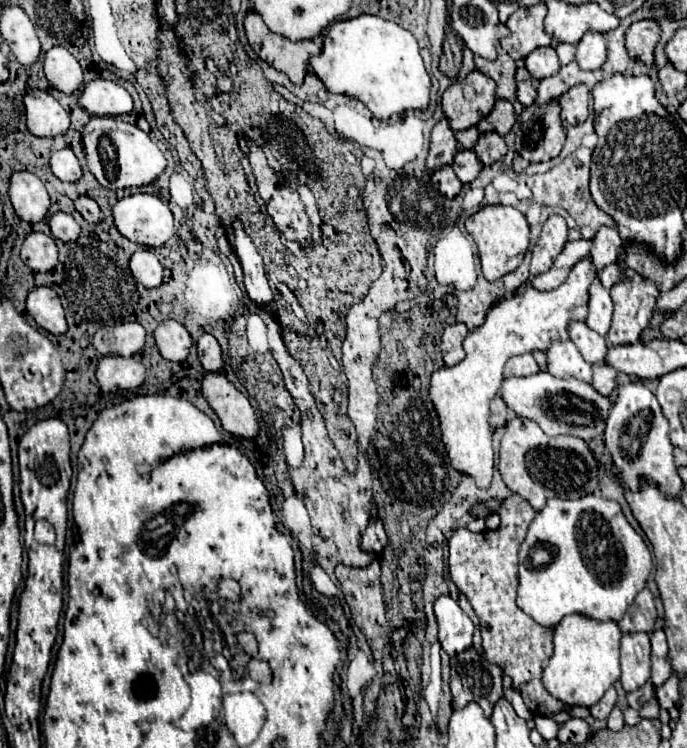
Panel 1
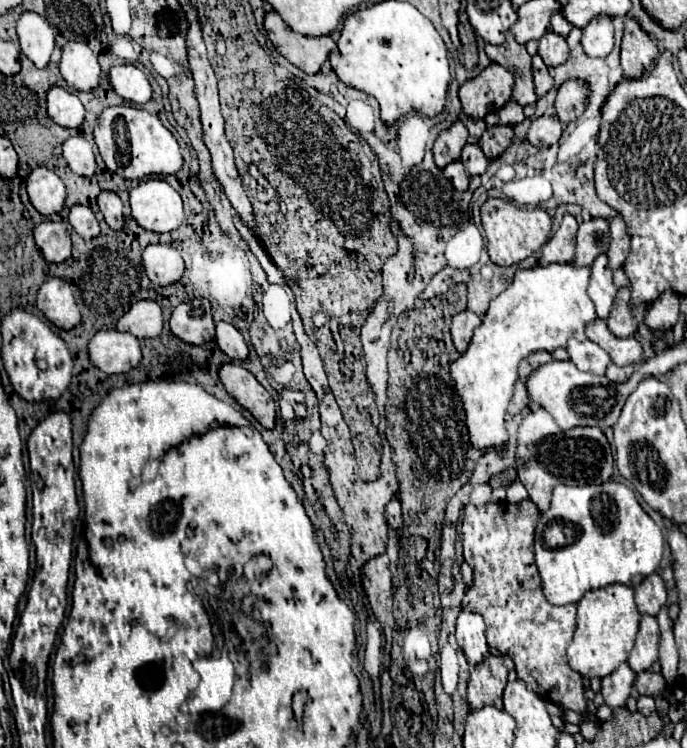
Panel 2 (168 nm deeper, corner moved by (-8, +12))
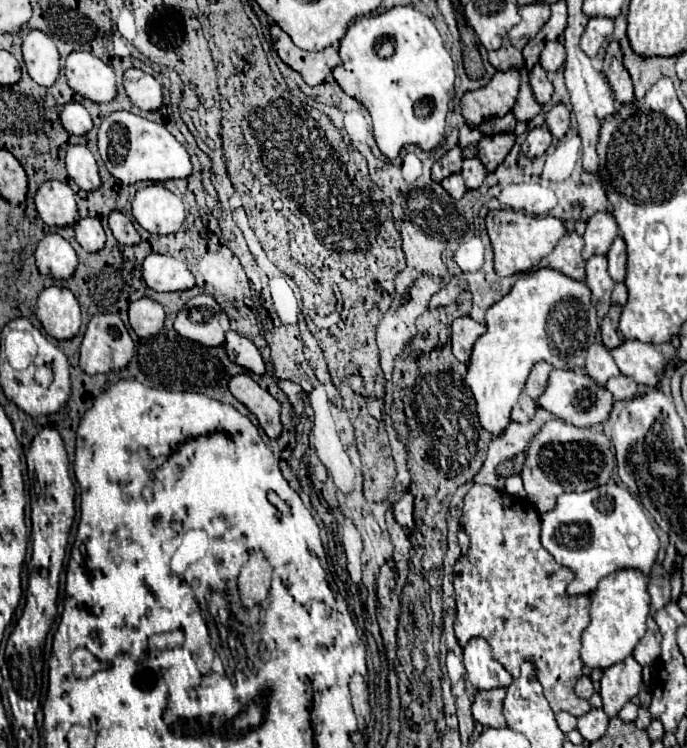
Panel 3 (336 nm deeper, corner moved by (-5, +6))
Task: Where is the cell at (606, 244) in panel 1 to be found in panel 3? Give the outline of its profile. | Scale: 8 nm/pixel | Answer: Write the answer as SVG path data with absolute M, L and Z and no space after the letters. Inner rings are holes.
M618 236L608 252L608 272L614 282L622 282L626 278L626 244L622 236Z

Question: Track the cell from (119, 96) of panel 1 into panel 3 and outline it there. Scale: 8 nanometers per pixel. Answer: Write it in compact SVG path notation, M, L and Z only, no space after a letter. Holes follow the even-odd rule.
M140 68L126 70L124 88L126 88L130 100L140 110L158 110L162 106L164 96L162 96L160 82L152 74L142 72Z

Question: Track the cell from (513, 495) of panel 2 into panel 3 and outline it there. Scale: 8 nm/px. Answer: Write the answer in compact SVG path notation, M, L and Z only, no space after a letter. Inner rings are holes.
M520 474L508 476L504 484L506 484L506 492L508 492L508 494L512 494L512 496L518 496L518 498L526 498L526 490L524 490L524 484L522 484L522 478L520 478Z

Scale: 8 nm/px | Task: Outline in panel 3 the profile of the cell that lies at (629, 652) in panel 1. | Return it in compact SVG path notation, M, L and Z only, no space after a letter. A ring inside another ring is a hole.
M652 616L648 618L648 630L646 630L646 634L642 636L638 646L634 648L632 656L642 666L652 666L652 664L658 662L658 658L660 658L660 630L658 630L658 626L656 626Z

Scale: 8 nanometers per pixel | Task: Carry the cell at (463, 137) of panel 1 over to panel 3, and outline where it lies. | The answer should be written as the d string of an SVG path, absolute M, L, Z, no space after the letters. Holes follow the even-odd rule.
M466 124L460 128L460 144L458 146L462 148L464 158L476 156L476 146L478 146L480 138L482 138L482 134L480 134L478 128L472 128L472 126L466 126Z

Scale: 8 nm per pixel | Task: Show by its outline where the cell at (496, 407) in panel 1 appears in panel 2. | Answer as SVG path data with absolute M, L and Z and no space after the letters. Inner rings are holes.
M517 380L517 384L515 384L515 390L513 390L513 398L511 398L511 402L509 402L509 408L507 408L507 412L513 416L513 414L519 414L525 406L529 404L529 396L527 396L527 388L525 388L525 384L521 382L521 380Z

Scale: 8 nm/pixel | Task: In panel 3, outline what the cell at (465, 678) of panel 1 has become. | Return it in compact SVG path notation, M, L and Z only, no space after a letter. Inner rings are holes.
M494 688L486 692L476 692L476 700L472 704L472 714L476 722L492 728L504 728L506 720L502 714L502 702L504 702L506 690Z

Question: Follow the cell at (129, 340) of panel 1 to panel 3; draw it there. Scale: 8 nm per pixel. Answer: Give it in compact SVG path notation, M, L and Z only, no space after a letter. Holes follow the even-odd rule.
M140 298L130 304L130 326L140 338L154 336L164 326L164 308L152 298Z

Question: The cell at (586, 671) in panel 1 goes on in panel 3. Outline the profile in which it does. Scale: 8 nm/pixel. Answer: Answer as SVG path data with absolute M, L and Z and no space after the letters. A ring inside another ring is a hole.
M616 570L602 578L592 596L590 624L582 634L582 660L590 668L608 668L632 654L634 646L646 632L646 618L650 614L648 574L642 570Z

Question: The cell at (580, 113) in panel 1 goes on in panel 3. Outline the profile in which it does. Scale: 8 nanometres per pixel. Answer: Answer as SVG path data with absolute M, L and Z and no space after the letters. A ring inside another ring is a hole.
M556 104L548 114L546 114L546 126L554 138L562 138L566 130L570 128L570 112L564 104Z

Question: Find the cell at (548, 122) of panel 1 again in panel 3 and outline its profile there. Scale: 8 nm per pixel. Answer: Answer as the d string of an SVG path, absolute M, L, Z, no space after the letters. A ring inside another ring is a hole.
M546 126L534 128L528 132L528 138L522 142L522 154L528 158L542 156L548 150L550 142L552 142L552 134L548 132Z

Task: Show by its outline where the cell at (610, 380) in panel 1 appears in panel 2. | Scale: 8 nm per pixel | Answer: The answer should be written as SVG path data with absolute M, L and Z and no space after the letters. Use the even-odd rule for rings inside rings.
M609 364L609 366L607 366L607 372L605 372L605 376L607 376L611 382L625 382L625 380L629 378L629 374L631 374L629 368L625 368L625 366L615 366L615 364Z

